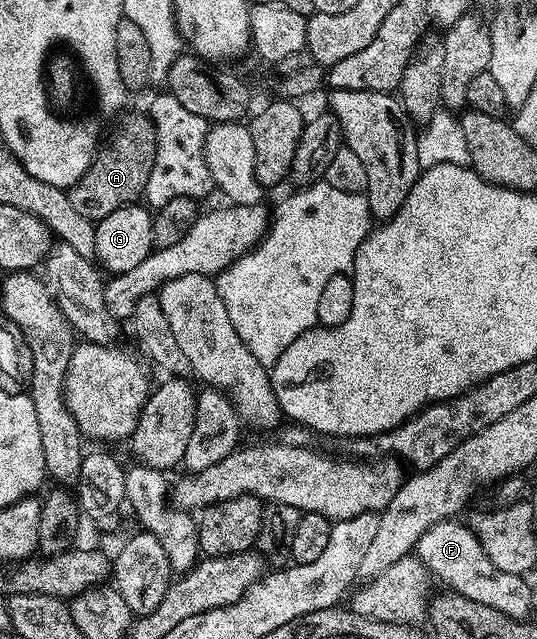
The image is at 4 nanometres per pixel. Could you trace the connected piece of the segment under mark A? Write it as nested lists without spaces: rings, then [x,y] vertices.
[[[127,110],[121,116],[122,124],[110,143],[110,148],[99,150],[92,165],[68,189],[70,200],[76,213],[97,221],[116,213],[116,209],[127,207],[129,203],[138,203],[145,193],[148,175],[156,159],[156,129],[148,114]]]

